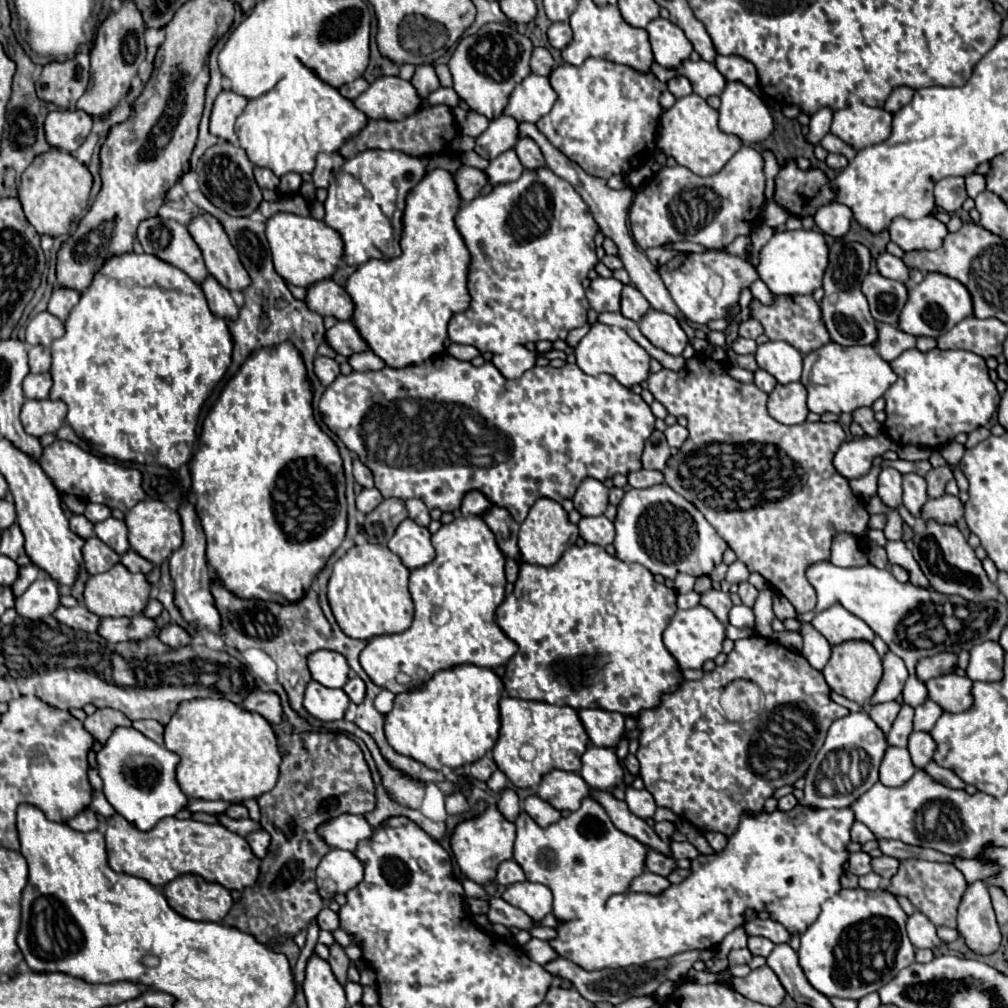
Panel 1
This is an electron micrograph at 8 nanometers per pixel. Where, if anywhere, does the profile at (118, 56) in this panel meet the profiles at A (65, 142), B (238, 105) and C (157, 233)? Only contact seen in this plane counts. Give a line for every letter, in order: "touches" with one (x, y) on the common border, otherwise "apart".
A: touches (85, 112)
B: apart
C: apart

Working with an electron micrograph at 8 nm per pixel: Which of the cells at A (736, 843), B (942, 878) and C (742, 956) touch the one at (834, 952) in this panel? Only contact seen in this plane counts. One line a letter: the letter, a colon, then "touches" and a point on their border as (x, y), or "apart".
A: touches (819, 911)
B: touches (890, 892)
C: apart

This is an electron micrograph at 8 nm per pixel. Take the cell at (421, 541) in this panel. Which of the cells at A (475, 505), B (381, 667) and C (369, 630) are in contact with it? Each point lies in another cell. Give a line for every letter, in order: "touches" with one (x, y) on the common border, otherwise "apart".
A: apart
B: touches (431, 560)
C: touches (398, 558)

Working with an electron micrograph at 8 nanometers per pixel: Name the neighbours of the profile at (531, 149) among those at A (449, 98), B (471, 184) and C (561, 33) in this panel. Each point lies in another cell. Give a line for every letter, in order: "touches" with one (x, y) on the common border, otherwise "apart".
A: apart
B: apart
C: apart

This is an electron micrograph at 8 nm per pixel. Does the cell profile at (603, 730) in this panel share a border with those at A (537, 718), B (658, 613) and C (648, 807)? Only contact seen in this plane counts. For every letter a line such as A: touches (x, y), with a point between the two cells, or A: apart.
A: touches (583, 726)
B: touches (601, 708)
C: apart

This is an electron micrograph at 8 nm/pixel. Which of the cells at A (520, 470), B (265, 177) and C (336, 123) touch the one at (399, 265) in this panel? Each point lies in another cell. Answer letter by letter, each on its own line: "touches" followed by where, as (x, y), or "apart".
A: touches (414, 364)
B: apart
C: apart

